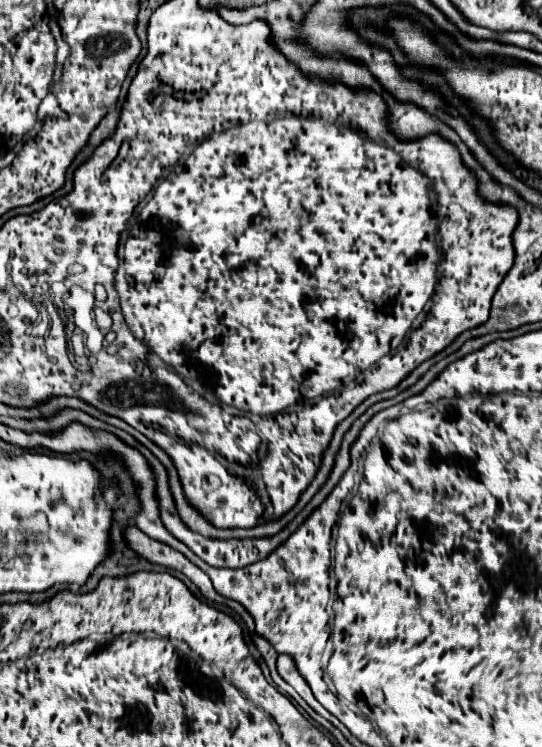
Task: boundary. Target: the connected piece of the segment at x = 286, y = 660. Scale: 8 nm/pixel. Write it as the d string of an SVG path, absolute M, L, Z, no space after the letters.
M280 654L280 656L278 656L278 674L280 674L290 686L294 686L294 690L296 690L318 714L322 714L322 708L324 708L324 706L314 698L308 682L302 678L302 674L300 674L298 668L296 668L296 662L294 662L288 654Z

